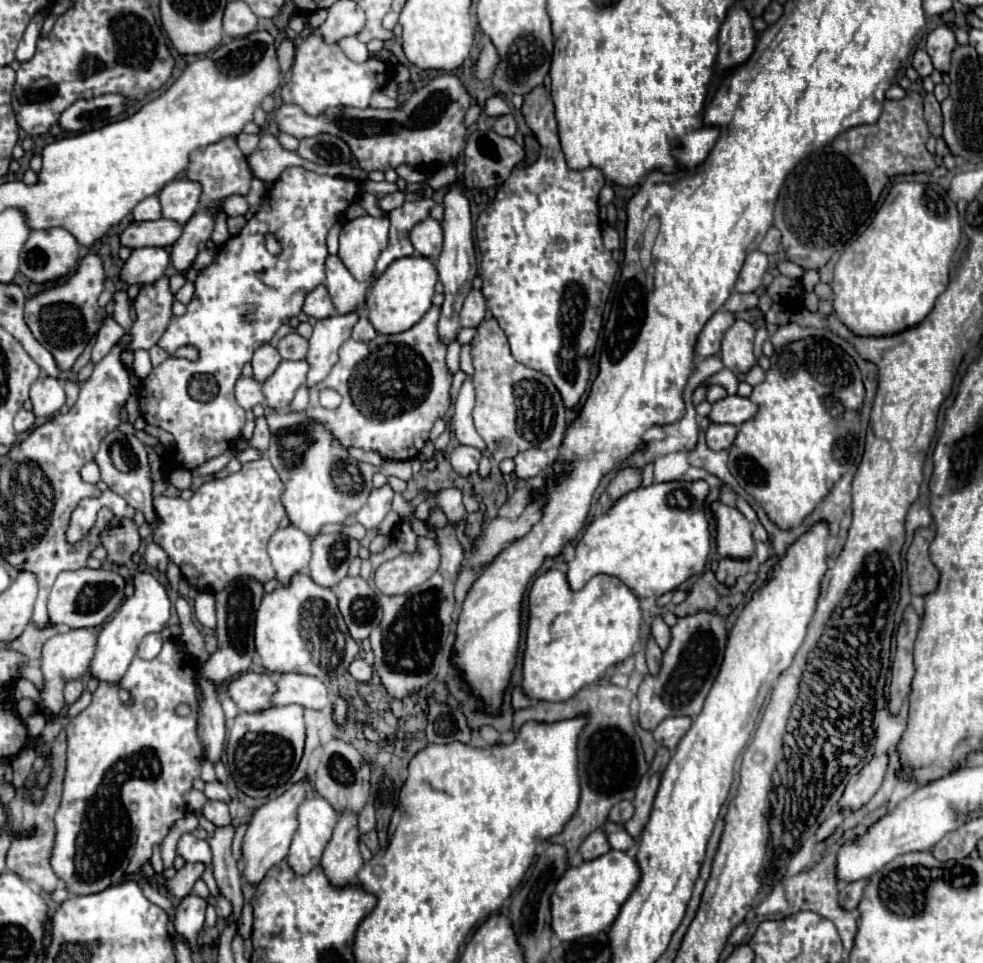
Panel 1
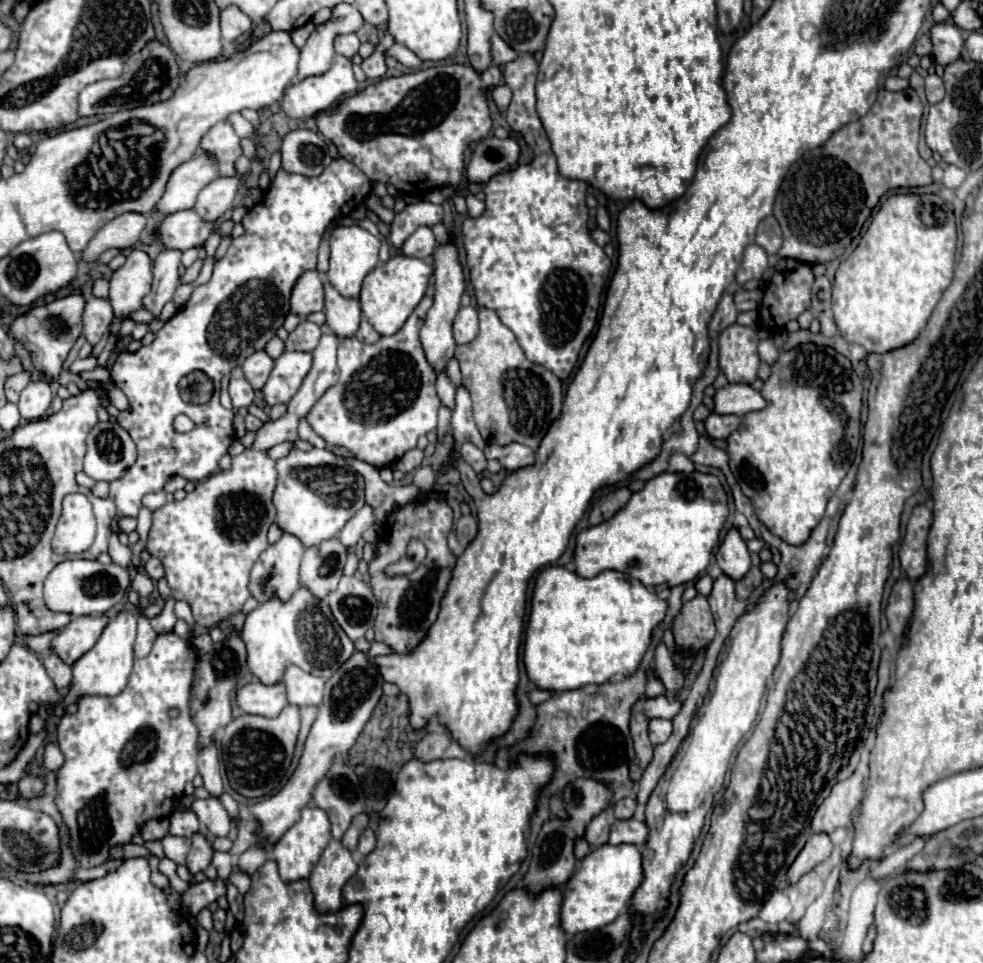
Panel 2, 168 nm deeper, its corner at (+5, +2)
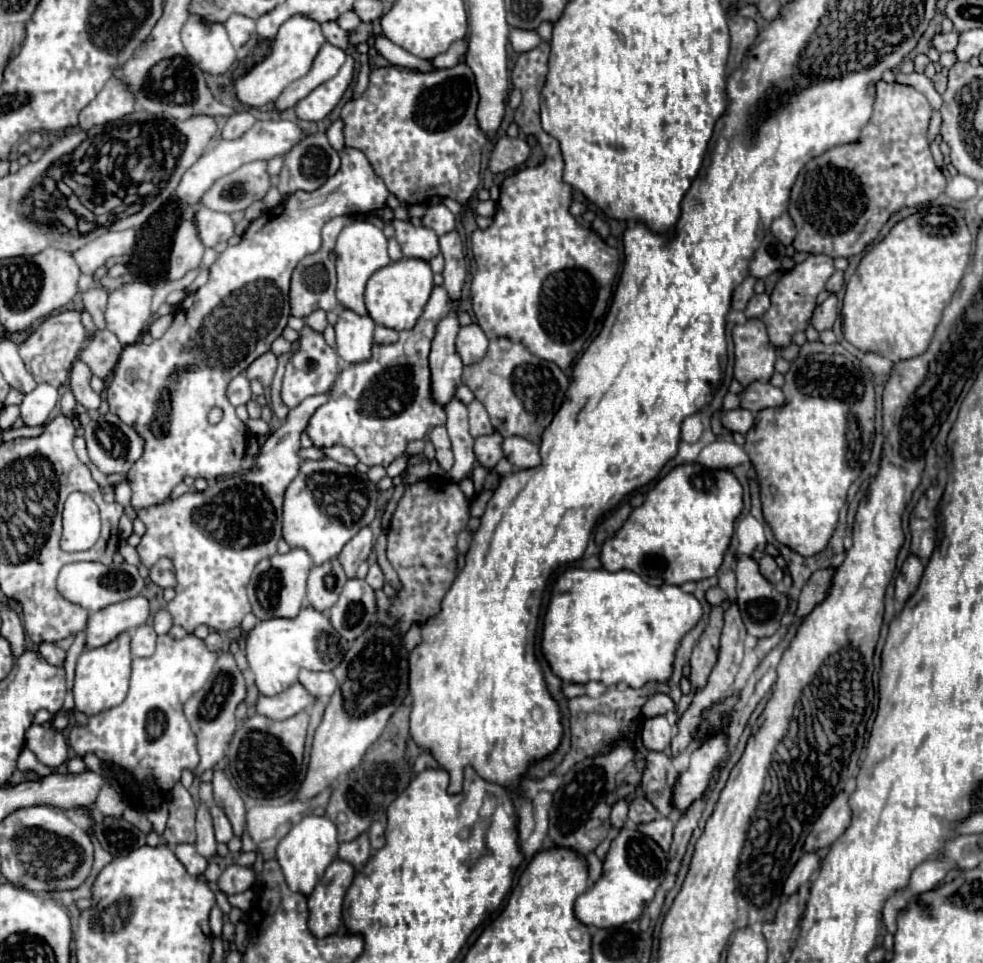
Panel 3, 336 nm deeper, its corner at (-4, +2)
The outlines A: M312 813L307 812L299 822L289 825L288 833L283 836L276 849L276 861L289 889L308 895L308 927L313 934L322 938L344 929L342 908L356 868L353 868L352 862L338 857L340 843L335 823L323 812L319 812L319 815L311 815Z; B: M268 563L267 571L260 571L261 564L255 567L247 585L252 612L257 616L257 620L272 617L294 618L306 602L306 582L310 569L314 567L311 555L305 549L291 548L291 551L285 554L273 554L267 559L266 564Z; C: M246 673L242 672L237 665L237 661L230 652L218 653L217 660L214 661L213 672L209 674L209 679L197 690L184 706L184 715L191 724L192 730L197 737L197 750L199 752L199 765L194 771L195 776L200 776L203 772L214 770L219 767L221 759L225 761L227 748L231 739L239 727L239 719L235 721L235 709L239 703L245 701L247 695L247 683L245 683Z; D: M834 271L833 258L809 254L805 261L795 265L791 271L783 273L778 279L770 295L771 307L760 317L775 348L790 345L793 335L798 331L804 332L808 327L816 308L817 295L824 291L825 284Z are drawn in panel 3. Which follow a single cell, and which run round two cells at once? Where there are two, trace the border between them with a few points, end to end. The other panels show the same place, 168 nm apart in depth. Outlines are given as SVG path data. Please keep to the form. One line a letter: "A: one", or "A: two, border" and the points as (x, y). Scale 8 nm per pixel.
A: two, border (337, 855), (328, 864), (322, 877), (308, 896)
B: one
C: one
D: one

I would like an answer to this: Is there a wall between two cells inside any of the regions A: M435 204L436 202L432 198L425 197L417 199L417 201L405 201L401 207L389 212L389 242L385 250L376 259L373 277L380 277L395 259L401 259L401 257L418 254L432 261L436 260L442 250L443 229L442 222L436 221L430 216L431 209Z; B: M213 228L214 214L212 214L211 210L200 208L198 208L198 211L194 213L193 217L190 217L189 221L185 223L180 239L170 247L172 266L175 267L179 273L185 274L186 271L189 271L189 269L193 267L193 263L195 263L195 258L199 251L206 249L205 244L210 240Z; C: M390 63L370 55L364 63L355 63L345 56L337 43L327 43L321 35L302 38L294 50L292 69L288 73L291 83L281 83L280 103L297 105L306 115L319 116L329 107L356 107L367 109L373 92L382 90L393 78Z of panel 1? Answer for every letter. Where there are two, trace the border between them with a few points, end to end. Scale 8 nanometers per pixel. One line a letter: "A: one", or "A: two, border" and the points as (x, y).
A: two, border (429, 216), (418, 221), (410, 230), (410, 242), (416, 253)
B: one
C: one

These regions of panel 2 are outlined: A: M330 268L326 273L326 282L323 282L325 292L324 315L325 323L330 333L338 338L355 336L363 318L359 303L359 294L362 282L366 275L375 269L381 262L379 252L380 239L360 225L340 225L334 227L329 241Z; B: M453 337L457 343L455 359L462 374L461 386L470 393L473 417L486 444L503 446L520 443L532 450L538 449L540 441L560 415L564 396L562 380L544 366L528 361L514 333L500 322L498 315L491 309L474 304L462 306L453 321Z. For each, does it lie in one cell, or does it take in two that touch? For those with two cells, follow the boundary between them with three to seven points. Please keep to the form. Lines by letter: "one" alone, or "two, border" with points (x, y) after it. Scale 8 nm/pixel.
A: two, border (326, 282), (329, 282), (343, 296), (358, 298)
B: two, border (477, 307), (477, 334), (471, 341), (457, 345)

